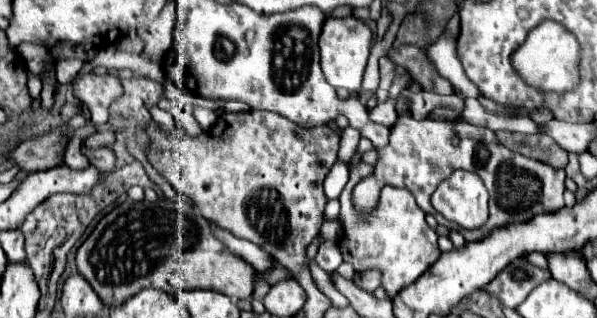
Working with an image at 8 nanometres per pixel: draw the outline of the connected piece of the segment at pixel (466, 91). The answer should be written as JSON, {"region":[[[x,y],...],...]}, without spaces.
{"region":[[[454,16],[448,22],[448,30],[426,50],[426,54],[434,62],[434,66],[440,70],[440,74],[444,78],[448,78],[454,88],[460,90],[460,94],[470,96],[470,98],[480,98],[478,88],[466,78],[464,68],[462,68],[462,64],[458,62],[458,56],[456,56],[454,36],[458,34],[458,30],[460,30],[460,22],[458,22],[458,16]]]}

